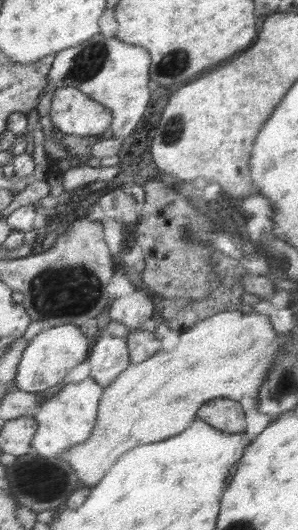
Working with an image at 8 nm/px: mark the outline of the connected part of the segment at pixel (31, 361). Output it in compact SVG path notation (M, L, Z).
M65 324L39 334L31 340L20 364L20 371L16 380L18 389L29 393L42 393L57 384L61 384L79 364L83 364L91 354L91 342L87 334L83 334L81 326Z

